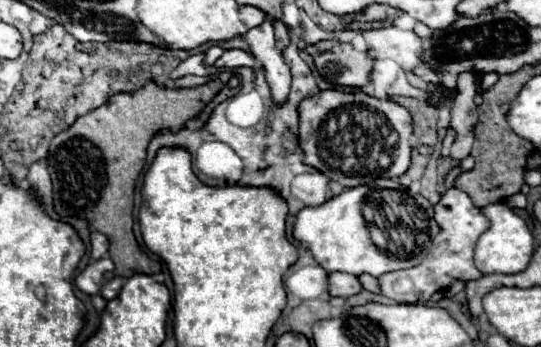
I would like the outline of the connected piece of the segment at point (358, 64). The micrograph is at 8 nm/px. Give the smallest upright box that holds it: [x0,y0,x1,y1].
[314,43,374,87]

